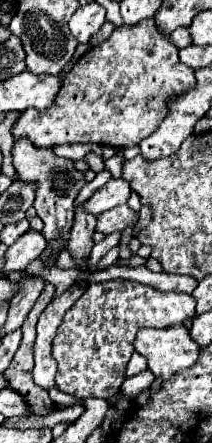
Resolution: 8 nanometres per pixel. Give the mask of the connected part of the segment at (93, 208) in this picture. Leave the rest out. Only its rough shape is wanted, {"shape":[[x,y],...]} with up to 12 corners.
{"shape":[[111,179],[85,203],[89,213],[127,203],[125,179]]}

